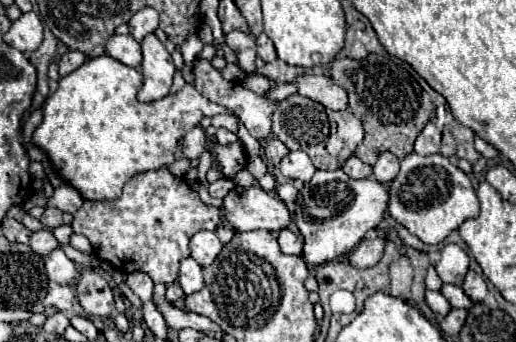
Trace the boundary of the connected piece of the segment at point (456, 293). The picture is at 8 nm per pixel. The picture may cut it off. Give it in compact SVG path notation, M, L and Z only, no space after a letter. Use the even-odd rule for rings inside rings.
M443 285L441 293L443 293L445 299L451 303L451 307L463 307L463 309L469 309L469 307L475 305L471 299L467 299L467 295L463 293L463 289L461 289L459 285Z

